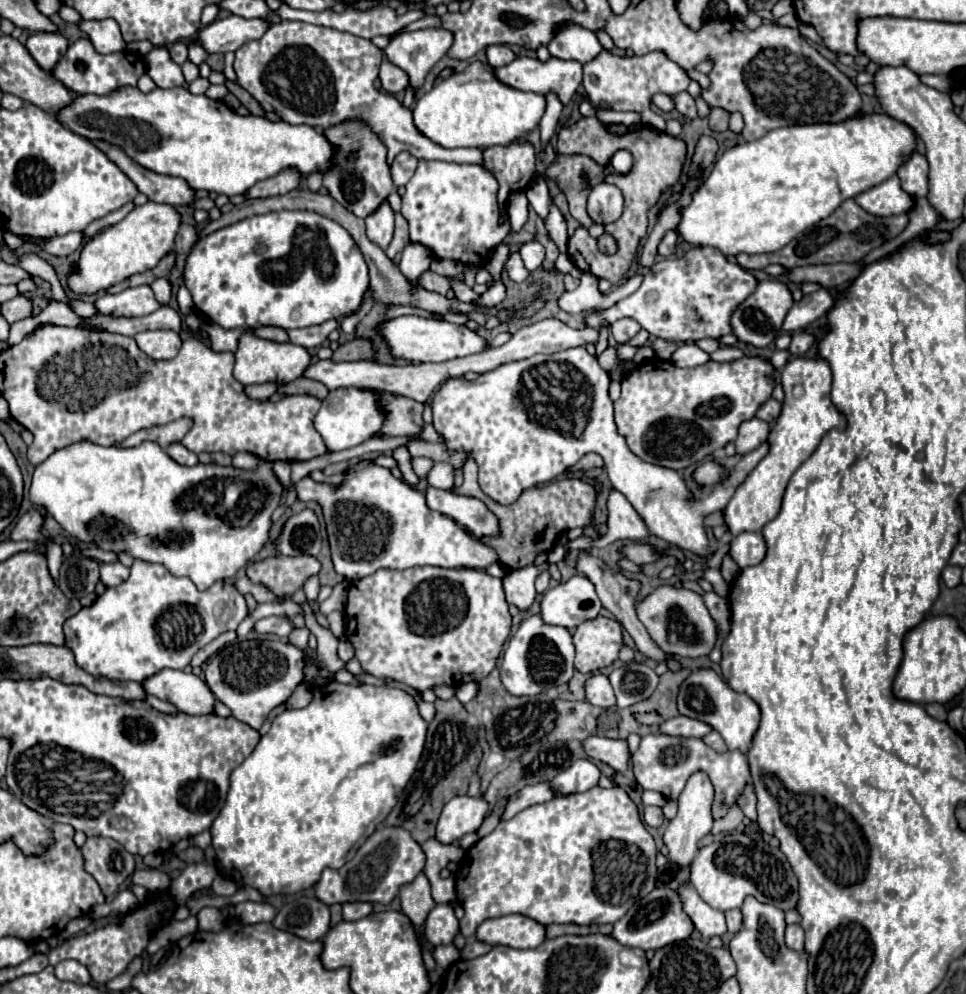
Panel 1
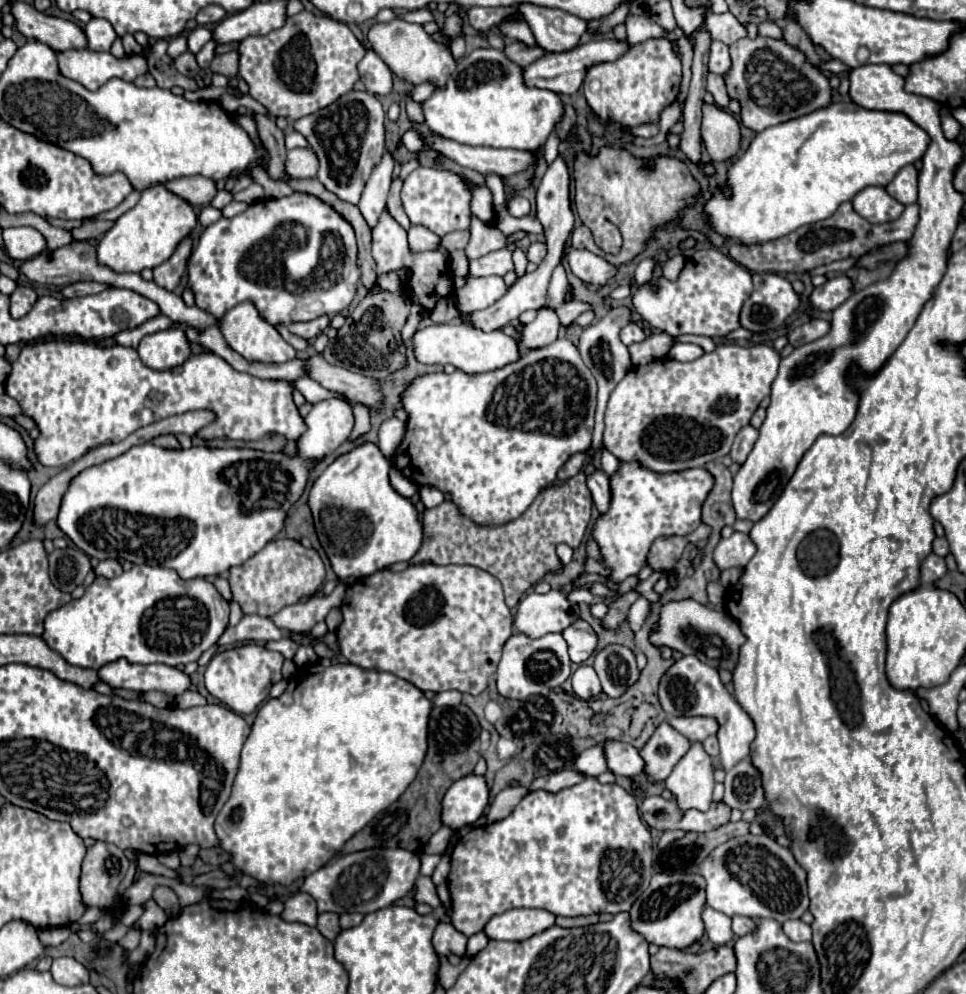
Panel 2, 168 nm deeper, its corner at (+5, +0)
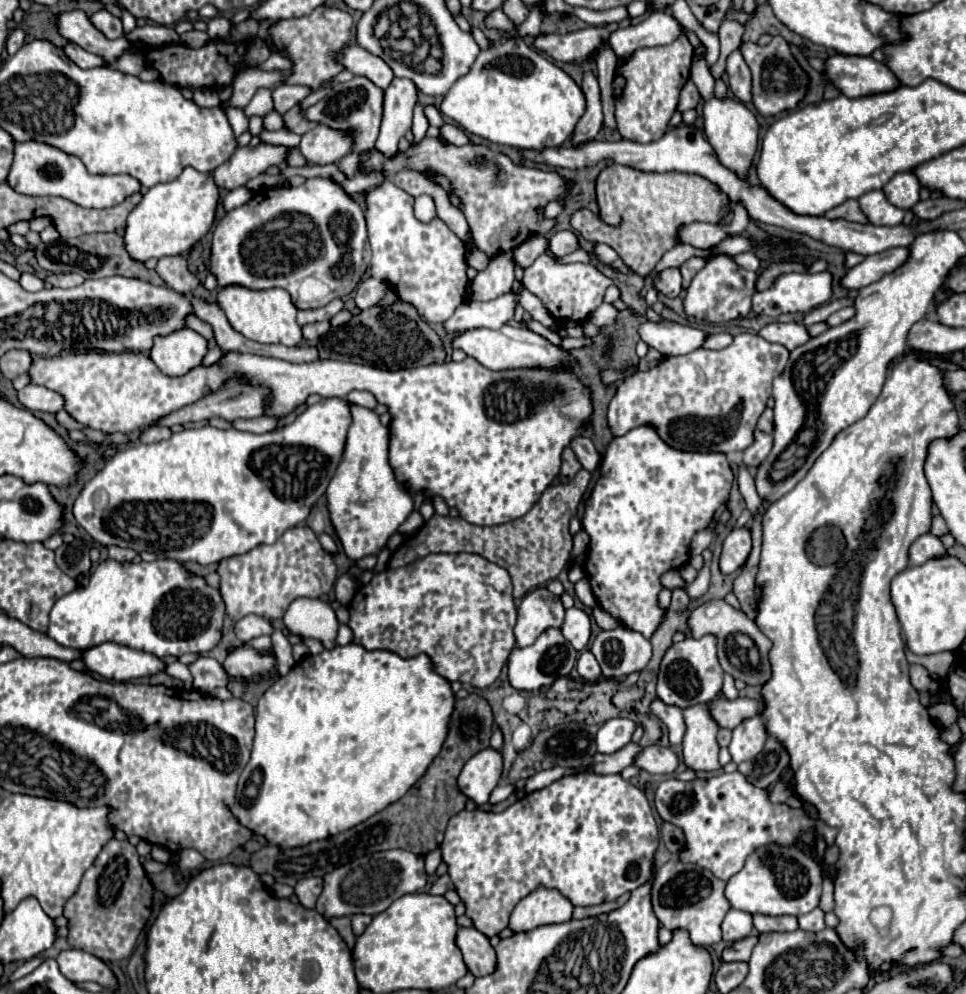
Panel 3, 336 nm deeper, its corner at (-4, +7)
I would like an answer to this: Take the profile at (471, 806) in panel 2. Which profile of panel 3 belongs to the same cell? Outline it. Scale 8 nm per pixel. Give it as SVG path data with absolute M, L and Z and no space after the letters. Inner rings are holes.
M486 748L472 756L458 776L458 788L468 800L476 806L488 802L492 790L498 786L502 774L502 756L500 752Z

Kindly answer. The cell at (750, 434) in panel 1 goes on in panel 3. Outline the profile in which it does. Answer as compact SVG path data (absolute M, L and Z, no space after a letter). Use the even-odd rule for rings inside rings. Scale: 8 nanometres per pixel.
M756 428L754 430L754 442L742 452L744 464L746 466L758 466L768 456L770 450L772 450L772 436Z

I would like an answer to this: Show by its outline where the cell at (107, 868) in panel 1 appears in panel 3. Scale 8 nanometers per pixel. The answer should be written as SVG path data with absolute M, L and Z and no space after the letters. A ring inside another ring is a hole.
M112 838L84 872L78 892L66 902L64 916L70 922L70 944L104 962L128 958L152 912L152 898L154 888L138 860L136 848L128 840Z

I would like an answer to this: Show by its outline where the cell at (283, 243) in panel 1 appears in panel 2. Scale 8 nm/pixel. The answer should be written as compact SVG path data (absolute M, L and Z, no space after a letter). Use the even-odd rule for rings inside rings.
M295 191L293 195L289 197L281 197L281 199L263 199L263 201L257 201L253 205L249 205L243 213L231 217L231 219L219 219L217 223L209 225L201 239L199 239L199 245L197 249L193 251L191 259L189 259L189 287L193 289L195 293L195 303L199 307L203 307L205 311L211 311L211 315L215 315L217 319L221 319L229 309L233 309L237 303L241 301L253 301L259 309L259 313L273 325L289 325L289 323L295 323L295 321L311 321L311 319L317 319L321 315L337 315L341 311L345 311L351 303L351 299L355 297L355 291L357 291L357 283L359 283L359 267L357 267L357 243L355 243L355 233L353 233L353 227L335 211L331 209L327 203L323 203L319 197L315 195L309 195L309 193L301 193L301 191Z

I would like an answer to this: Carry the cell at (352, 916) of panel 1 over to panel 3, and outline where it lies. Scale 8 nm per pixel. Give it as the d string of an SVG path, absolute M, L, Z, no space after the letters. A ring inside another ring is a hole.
M366 914L352 916L352 930L354 930L354 934L360 936L364 932L364 928L370 924L370 920L372 920L372 916L366 916Z

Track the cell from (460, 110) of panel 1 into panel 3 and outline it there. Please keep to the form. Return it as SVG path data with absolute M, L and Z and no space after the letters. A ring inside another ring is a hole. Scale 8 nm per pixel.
M532 6L530 16L514 38L482 50L470 66L470 72L442 98L440 112L466 132L482 136L492 144L540 150L560 146L570 138L576 122L584 114L586 102L578 84L564 70L542 54L536 54L524 42L528 34L540 34L542 18L540 10Z

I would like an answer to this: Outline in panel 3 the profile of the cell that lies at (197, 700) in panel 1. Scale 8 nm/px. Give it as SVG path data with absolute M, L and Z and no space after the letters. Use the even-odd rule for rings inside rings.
M106 642L96 648L84 650L82 662L92 672L98 672L102 678L116 682L138 680L166 670L166 662L160 660L158 656L128 646L120 646L114 642Z

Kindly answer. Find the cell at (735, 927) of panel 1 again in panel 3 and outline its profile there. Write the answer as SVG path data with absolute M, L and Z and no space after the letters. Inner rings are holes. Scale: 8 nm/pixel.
M754 914L754 928L758 932L792 932L798 928L798 920L796 916Z

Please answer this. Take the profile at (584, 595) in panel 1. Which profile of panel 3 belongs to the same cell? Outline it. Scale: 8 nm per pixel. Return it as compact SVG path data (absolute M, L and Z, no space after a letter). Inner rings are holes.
M544 586L528 592L518 606L518 622L514 628L516 646L530 646L546 628L560 628L564 624L560 596L548 592Z

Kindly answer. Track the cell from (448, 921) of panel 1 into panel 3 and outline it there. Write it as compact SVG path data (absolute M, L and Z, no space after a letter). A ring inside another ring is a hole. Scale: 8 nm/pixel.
M458 928L456 946L460 948L468 970L474 976L486 976L496 968L496 954L488 938L476 928Z

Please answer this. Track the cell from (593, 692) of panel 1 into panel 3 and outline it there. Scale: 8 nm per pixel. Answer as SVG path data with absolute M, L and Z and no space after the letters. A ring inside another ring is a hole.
M584 650L576 662L576 670L578 674L586 680L586 682L598 682L602 678L602 672L600 672L600 666L596 662L596 658L592 656L590 650Z

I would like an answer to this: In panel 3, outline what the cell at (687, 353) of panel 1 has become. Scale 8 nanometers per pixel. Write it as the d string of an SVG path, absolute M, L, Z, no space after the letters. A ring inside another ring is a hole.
M714 334L714 336L708 336L708 338L704 340L702 348L722 350L722 348L726 348L730 342L732 342L732 336L730 336L730 334Z

